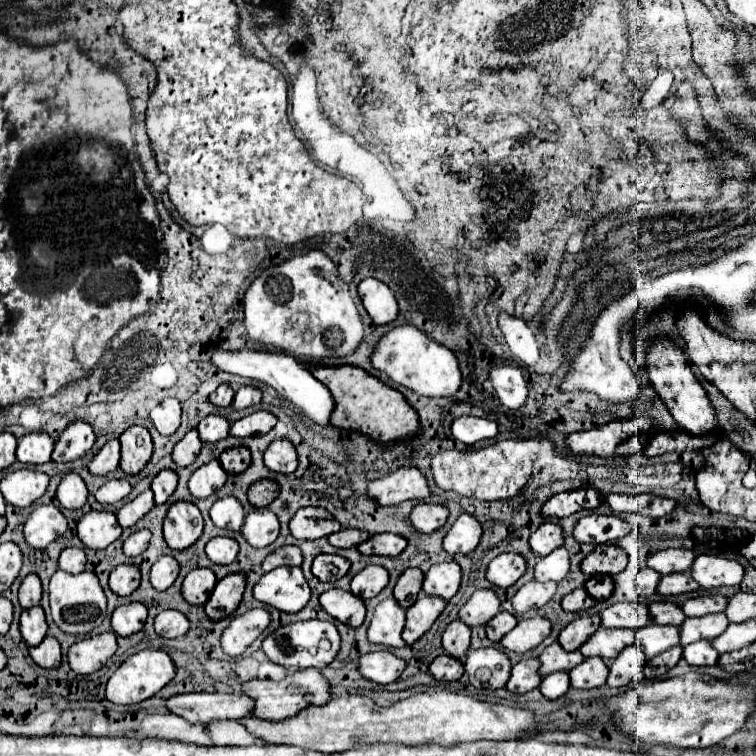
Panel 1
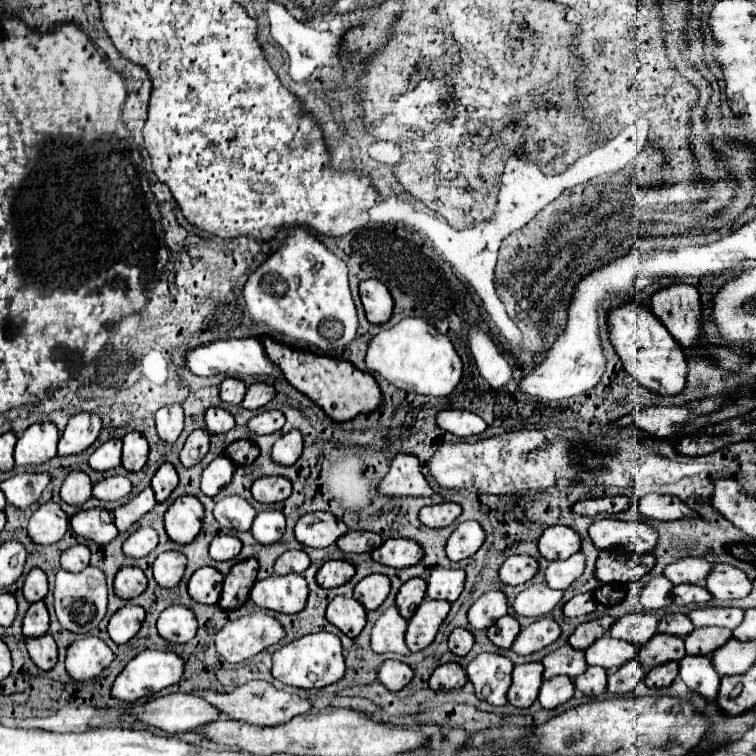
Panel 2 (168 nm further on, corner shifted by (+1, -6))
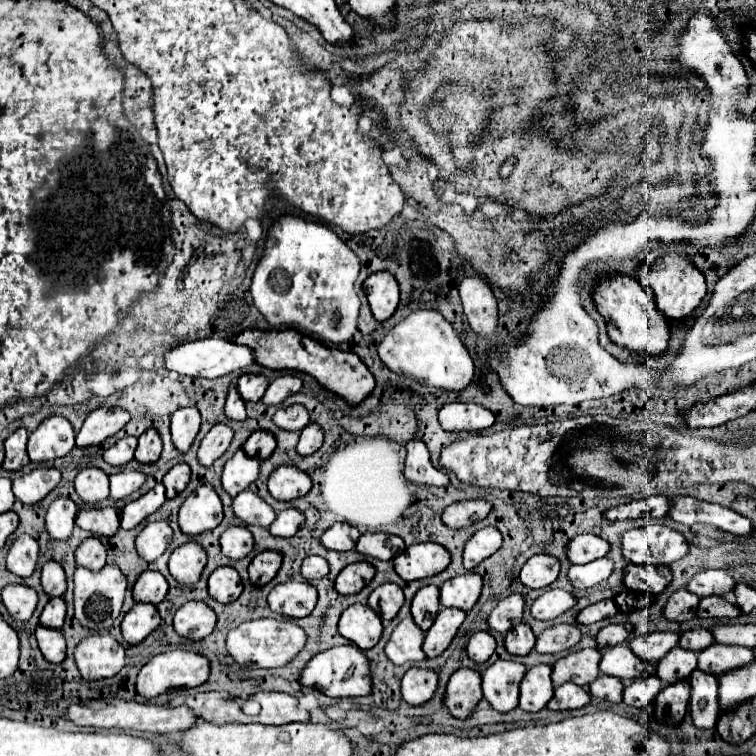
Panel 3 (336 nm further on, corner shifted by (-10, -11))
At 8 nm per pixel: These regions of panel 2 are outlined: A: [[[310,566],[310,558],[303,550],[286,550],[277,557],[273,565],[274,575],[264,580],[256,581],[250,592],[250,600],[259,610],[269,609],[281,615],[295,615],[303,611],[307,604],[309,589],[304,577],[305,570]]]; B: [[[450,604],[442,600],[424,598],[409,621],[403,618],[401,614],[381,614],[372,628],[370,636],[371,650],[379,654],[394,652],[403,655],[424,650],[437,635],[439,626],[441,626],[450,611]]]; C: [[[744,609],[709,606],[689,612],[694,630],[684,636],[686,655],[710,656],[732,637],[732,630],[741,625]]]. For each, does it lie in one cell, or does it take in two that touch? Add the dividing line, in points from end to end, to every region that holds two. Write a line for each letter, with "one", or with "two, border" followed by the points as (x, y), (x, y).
A: two, border (302, 574), (290, 572), (274, 575)
B: two, border (408, 621), (404, 633), (404, 642), (410, 651)
C: two, border (694, 627), (721, 626), (731, 631)

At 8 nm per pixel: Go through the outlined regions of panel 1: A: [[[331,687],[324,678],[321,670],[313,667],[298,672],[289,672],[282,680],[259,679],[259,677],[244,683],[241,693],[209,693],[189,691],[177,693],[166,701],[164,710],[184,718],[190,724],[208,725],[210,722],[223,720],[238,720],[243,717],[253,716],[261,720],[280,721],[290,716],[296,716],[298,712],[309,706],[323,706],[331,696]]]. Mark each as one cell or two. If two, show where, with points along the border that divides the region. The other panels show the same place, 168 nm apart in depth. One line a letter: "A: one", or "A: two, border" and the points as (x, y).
A: two, border (241, 693), (245, 693), (253, 701), (253, 709), (251, 711), (253, 715)

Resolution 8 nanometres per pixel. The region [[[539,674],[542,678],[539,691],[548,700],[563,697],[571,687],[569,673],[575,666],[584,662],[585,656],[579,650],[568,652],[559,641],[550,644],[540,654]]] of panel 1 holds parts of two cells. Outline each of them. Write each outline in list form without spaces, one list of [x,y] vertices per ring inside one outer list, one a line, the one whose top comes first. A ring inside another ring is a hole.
[[[556,641],[543,650],[539,659],[541,662],[539,674],[541,678],[544,678],[552,672],[565,671],[570,673],[575,666],[584,662],[585,656],[580,653],[580,649],[572,652],[564,650],[559,641]]]
[[[558,671],[547,674],[538,685],[539,691],[548,700],[556,700],[563,697],[570,689],[569,672]]]

